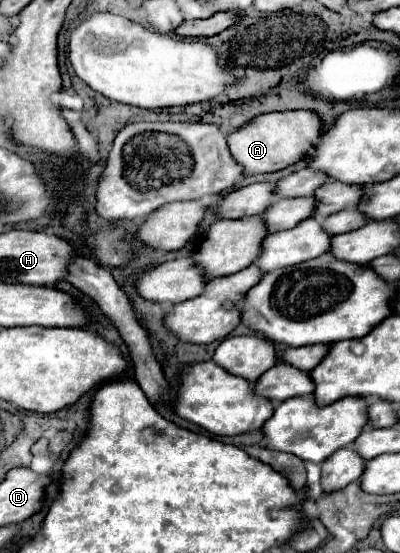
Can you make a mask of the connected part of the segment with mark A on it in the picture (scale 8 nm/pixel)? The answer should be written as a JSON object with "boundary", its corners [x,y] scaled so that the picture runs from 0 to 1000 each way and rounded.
{"boundary":[[[778,201],[658,204],[633,212],[628,222],[573,241],[568,259],[583,288],[608,302],[613,316],[643,316],[713,306],[758,288],[763,280],[773,280],[798,259],[798,241],[803,241],[803,215]]]}

